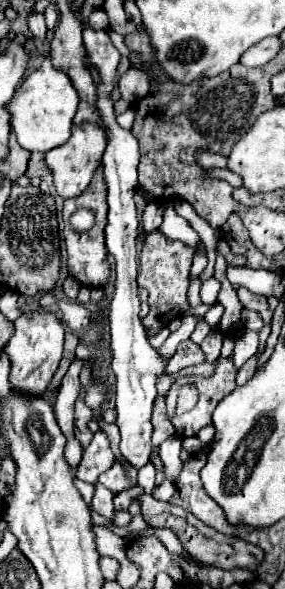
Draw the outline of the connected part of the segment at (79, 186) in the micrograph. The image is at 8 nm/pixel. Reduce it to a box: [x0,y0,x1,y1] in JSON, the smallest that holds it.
[45,124,105,198]

